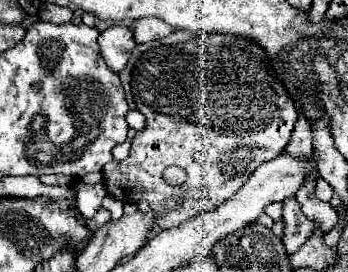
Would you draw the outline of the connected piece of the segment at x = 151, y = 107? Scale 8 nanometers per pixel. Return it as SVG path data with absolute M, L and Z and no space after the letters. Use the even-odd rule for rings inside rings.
M200 34L200 38L184 44L150 48L138 58L130 86L136 108L146 116L146 126L132 138L130 156L126 160L112 160L104 166L102 180L108 194L120 202L132 202L132 198L134 202L148 200L150 208L156 210L160 230L180 226L188 218L210 212L220 206L220 202L226 202L226 198L232 198L260 164L286 150L298 120L298 112L294 110L292 100L288 100L284 86L280 86L268 56L260 52L260 46L252 46L246 38ZM172 164L184 168L188 174L182 186L170 186L162 178L162 172ZM166 198L176 198L178 204L168 208L168 204L164 204L168 202Z

